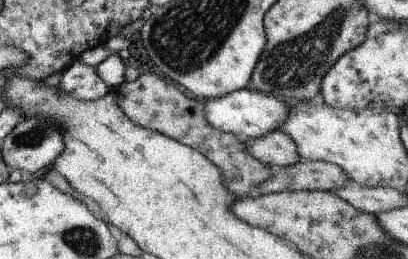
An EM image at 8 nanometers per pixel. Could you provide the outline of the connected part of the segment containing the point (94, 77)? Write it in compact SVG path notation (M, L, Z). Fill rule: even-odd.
M79 64L66 68L59 85L63 95L78 100L98 100L109 90L97 73L97 68Z

